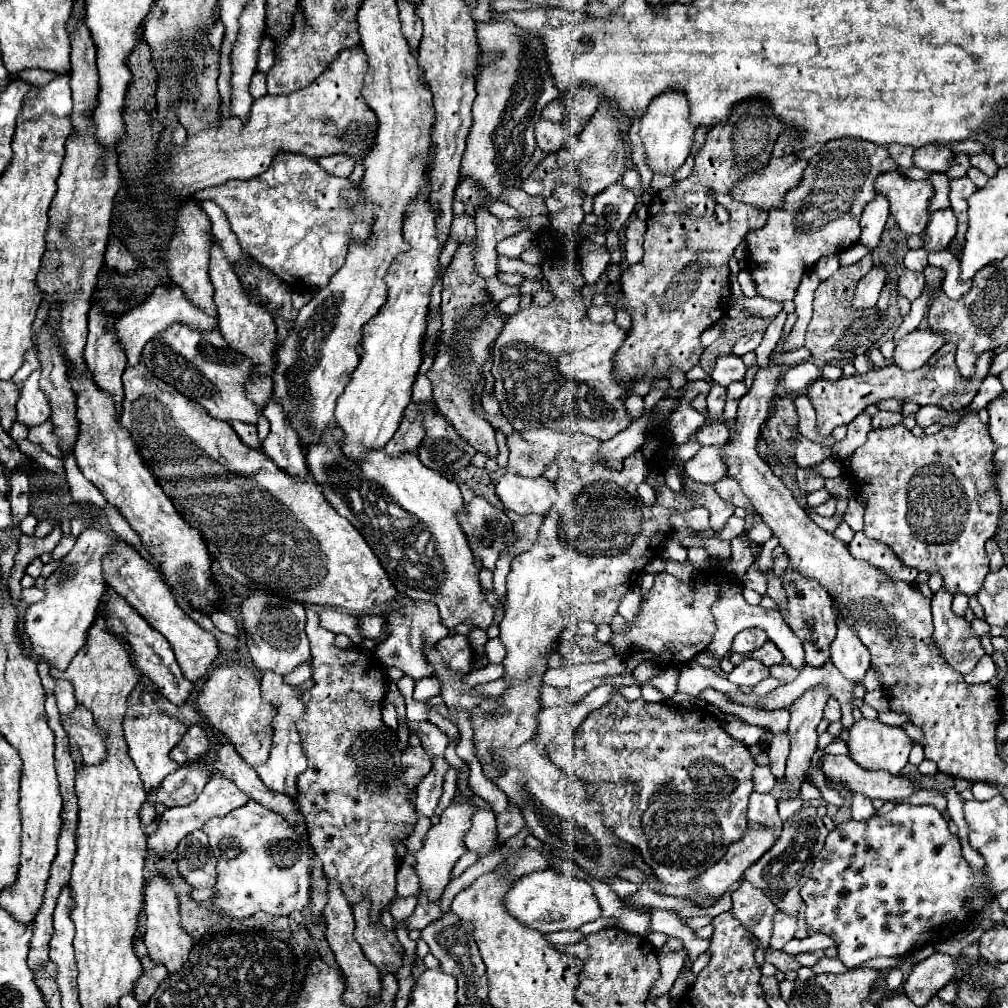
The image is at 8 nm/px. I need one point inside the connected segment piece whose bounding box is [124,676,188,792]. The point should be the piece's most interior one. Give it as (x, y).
(150, 733)

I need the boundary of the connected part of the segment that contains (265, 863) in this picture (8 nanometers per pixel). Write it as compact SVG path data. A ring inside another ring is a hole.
M248 802L232 810L232 814L210 818L204 824L204 834L216 854L218 870L214 884L216 896L210 902L224 910L224 914L238 920L246 920L256 912L288 916L310 902L312 850L278 814L258 802Z

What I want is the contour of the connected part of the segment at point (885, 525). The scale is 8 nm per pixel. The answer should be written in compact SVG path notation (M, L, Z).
M966 412L964 416L960 416L960 420L956 422L956 426L950 426L950 428L942 428L940 432L932 434L932 436L914 436L910 430L906 430L902 424L898 426L892 426L892 428L878 428L878 430L870 430L868 432L868 440L850 456L848 460L848 466L852 470L852 474L858 478L856 484L858 484L858 494L866 498L866 514L864 514L864 534L872 540L878 540L878 542L884 542L886 546L890 546L894 550L894 554L910 568L916 568L920 572L928 572L928 574L934 574L938 572L942 576L942 586L952 592L954 596L956 594L966 594L968 598L970 596L976 596L980 592L980 586L988 574L988 556L986 556L986 550L984 550L984 544L988 538L994 536L994 530L998 526L998 516L1000 516L1000 498L996 494L996 484L992 480L992 456L994 456L994 442L988 434L988 426L980 422L978 414L976 412Z

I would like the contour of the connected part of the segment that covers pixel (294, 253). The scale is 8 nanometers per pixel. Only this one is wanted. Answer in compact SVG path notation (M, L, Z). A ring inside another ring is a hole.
M278 154L272 166L252 180L228 180L216 188L198 190L198 200L214 200L228 216L234 234L238 236L244 252L254 256L260 264L270 268L278 278L282 270L292 276L294 286L324 288L334 272L344 264L348 244L366 242L372 236L374 212L380 208L376 202L362 196L362 182L354 184L350 178L338 178L324 172L316 160L300 154Z

